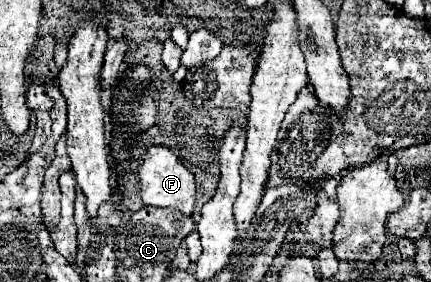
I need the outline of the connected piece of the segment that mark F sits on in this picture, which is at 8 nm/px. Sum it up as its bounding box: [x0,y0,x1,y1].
[136,145,196,215]

